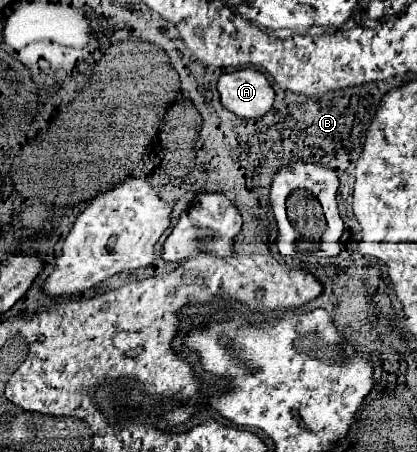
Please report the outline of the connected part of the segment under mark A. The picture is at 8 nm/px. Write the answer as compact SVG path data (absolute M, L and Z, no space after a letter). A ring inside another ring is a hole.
M243 68L219 78L221 104L239 118L259 118L273 108L273 88L267 78L253 68Z

